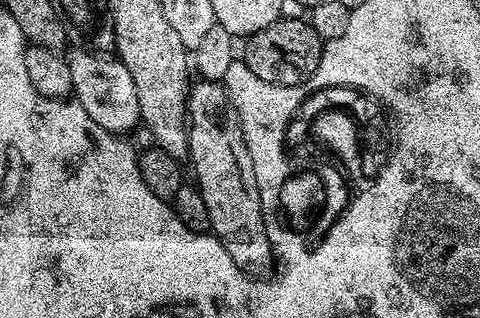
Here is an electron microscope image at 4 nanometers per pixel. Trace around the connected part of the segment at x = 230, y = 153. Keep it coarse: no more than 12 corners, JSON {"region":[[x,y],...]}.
{"region":[[223,82],[188,93],[188,157],[211,234],[240,271],[274,262],[240,115]]}

